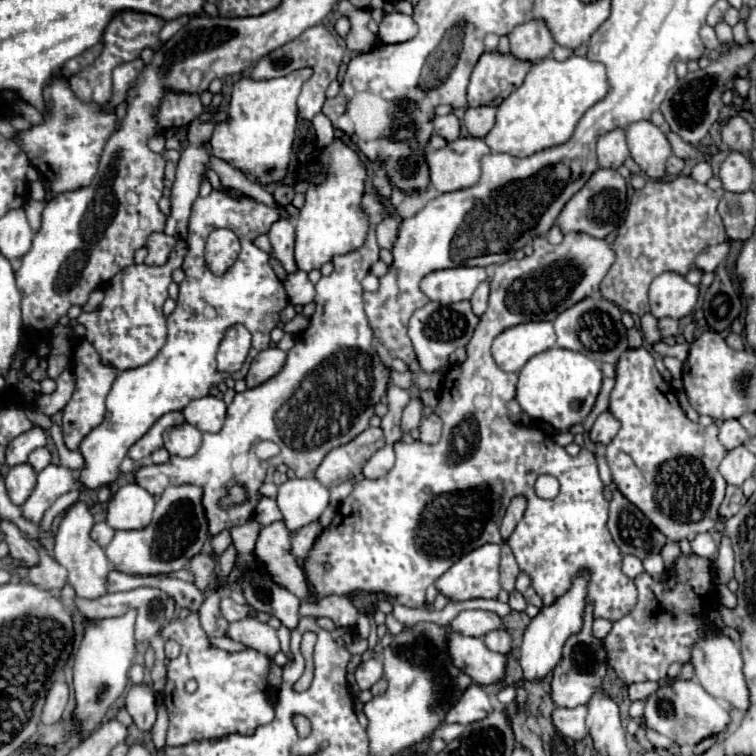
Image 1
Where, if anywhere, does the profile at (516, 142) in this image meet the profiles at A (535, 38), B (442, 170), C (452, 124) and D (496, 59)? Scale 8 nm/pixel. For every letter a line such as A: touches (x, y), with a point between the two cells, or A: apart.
A: touches (543, 59)
B: touches (487, 145)
C: apart
D: touches (517, 88)

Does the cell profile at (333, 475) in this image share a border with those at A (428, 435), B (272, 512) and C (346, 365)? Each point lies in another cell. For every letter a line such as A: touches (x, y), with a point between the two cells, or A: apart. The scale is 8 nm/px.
A: apart
B: apart
C: touches (337, 447)

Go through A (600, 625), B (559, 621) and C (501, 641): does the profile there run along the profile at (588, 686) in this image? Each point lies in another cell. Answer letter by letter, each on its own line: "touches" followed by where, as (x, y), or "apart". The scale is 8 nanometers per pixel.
A: touches (592, 631)
B: touches (569, 637)
C: apart

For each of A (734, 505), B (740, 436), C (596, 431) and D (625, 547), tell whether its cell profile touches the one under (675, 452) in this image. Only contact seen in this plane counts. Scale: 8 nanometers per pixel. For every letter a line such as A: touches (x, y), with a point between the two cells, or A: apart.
A: touches (721, 502)
B: touches (718, 439)
C: touches (618, 429)
D: touches (641, 513)

